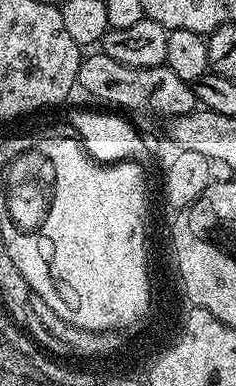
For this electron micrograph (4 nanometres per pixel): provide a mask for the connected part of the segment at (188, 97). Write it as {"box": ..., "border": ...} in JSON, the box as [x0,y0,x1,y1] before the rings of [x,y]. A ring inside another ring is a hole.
{"box":[76,52,196,119],"border":[[[94,52],[91,57],[90,54],[83,56],[78,68],[76,85],[79,90],[83,89],[96,100],[119,105],[122,109],[151,109],[163,119],[194,112],[196,102],[193,84],[180,79],[180,75],[176,75],[176,71],[172,71],[166,64],[156,67],[128,67],[124,63],[116,63],[116,59],[112,59],[107,53]]]}

